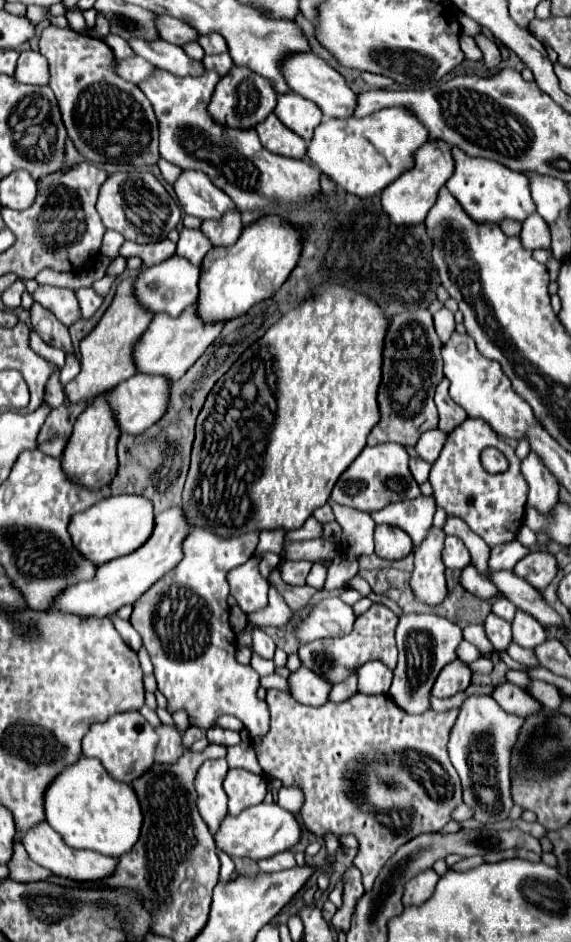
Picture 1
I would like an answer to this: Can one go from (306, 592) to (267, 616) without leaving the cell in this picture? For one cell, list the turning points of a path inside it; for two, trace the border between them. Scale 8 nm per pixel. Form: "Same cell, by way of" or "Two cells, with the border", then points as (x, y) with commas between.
Two cells, with the border (269, 584), (274, 584), (278, 588), (290, 609), (295, 612)

